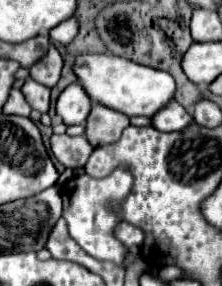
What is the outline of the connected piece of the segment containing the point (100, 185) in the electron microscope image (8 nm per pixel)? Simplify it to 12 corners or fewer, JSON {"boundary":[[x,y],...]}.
{"boundary":[[81,174],[61,188],[69,236],[93,258],[125,268],[115,238],[133,174]]}

